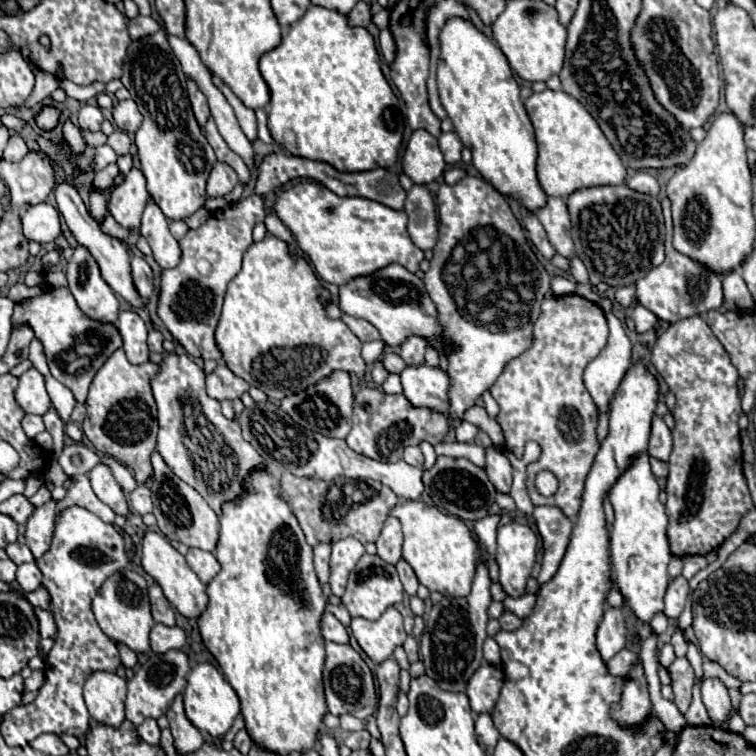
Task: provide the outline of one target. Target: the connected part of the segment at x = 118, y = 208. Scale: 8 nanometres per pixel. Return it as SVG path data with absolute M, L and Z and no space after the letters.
M132 169L126 175L124 183L114 189L112 199L108 203L108 211L118 225L132 231L140 227L140 217L142 217L146 199L148 199L146 179L140 169Z

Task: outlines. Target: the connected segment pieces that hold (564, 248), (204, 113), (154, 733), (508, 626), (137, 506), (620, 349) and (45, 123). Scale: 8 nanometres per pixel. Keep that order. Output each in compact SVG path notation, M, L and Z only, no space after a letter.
M548 197L546 205L536 211L536 217L544 225L552 247L560 255L570 259L574 255L574 245L572 245L572 239L570 239L570 215L568 215L566 201Z
M188 81L188 97L190 97L190 105L192 105L192 111L196 115L196 121L202 129L202 133L206 135L206 121L210 117L210 109L208 109L208 103L206 103L206 97L200 93L198 87L194 87L194 83Z
M144 719L144 723L138 727L138 735L150 743L150 745L156 745L160 741L160 727L156 723L156 719Z
M504 611L498 621L500 621L500 627L506 629L506 631L514 631L514 629L518 629L518 627L522 625L522 619L516 617L516 615L510 613L510 611Z
M144 485L136 487L128 495L128 501L130 501L130 507L134 513L140 513L140 515L152 513L152 491L148 487L144 487Z
M610 311L606 313L608 325L610 325L610 337L604 347L604 351L590 361L590 365L584 371L584 385L588 393L592 395L598 413L608 413L612 405L614 391L618 389L624 373L630 367L632 361L632 343L626 337L626 331L618 317Z
M44 107L42 113L38 115L36 123L38 123L38 127L42 127L42 129L52 129L52 127L58 123L58 119L60 119L60 111L58 111L58 109L54 109L54 107Z

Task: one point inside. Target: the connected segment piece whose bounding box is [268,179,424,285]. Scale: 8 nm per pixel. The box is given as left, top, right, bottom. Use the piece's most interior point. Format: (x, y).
(345, 237)

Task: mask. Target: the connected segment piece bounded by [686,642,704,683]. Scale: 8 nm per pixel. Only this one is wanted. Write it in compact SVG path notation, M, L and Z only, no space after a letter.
M692 642L688 644L688 649L686 653L686 658L691 663L694 671L695 671L695 683L698 682L703 676L703 669L702 669L702 655L700 650L696 645Z

